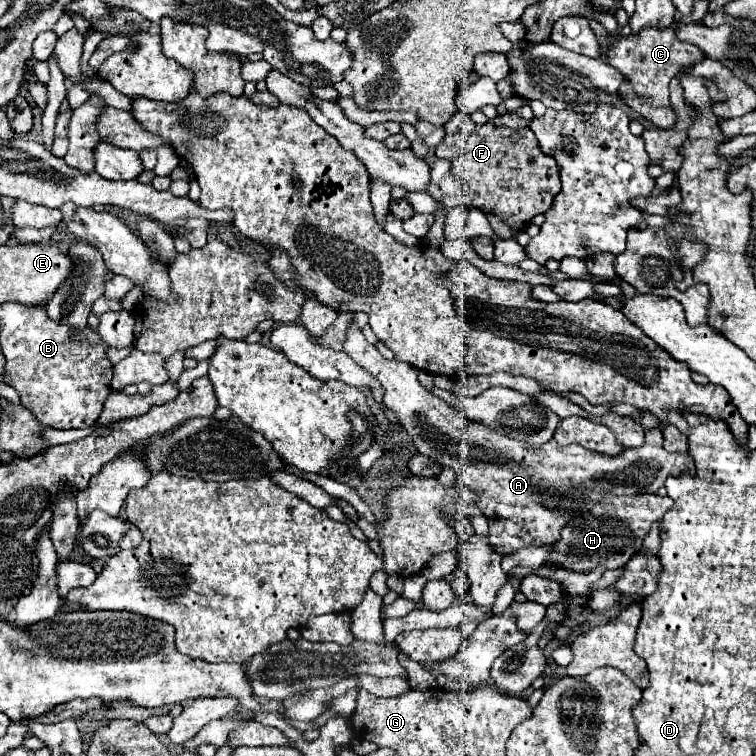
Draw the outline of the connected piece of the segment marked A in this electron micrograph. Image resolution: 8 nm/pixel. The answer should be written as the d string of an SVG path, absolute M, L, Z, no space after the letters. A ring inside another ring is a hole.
M354 323L348 325L344 351L380 381L384 391L382 403L412 437L418 453L452 467L458 485L468 485L482 493L478 501L480 511L490 523L490 543L500 553L526 545L554 543L562 527L582 517L582 509L596 507L606 495L656 493L668 477L682 473L694 475L694 459L688 453L668 453L656 445L630 447L620 455L596 453L582 445L558 447L554 441L534 447L500 435L480 423L470 423L462 411L454 411L446 401L426 391L418 383L418 369L410 363L384 359ZM544 485L548 485L548 505L540 503L540 493L546 491Z

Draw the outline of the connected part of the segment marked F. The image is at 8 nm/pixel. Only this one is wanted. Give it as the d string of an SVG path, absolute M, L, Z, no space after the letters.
M528 101L522 107L518 107L516 111L498 115L484 125L474 123L468 113L456 111L444 125L444 131L446 131L444 141L436 147L436 157L450 161L454 175L463 181L464 205L468 209L480 209L484 215L496 215L514 233L526 229L526 225L532 221L532 217L550 209L550 205L560 189L558 165L554 163L554 159L550 159L548 155L544 155L540 151L540 147L534 139L534 133L530 129L532 119L534 119L534 113L532 113Z

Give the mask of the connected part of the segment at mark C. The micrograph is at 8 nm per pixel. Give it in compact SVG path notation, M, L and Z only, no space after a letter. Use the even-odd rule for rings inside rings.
M668 27L666 31L646 29L640 31L640 35L622 37L608 51L608 63L630 79L630 95L626 95L626 105L642 117L650 115L650 123L662 129L670 129L672 125L676 125L676 111L672 109L668 95L670 79L680 69L692 69L702 59L704 53L696 45L680 43L676 39L674 27Z

